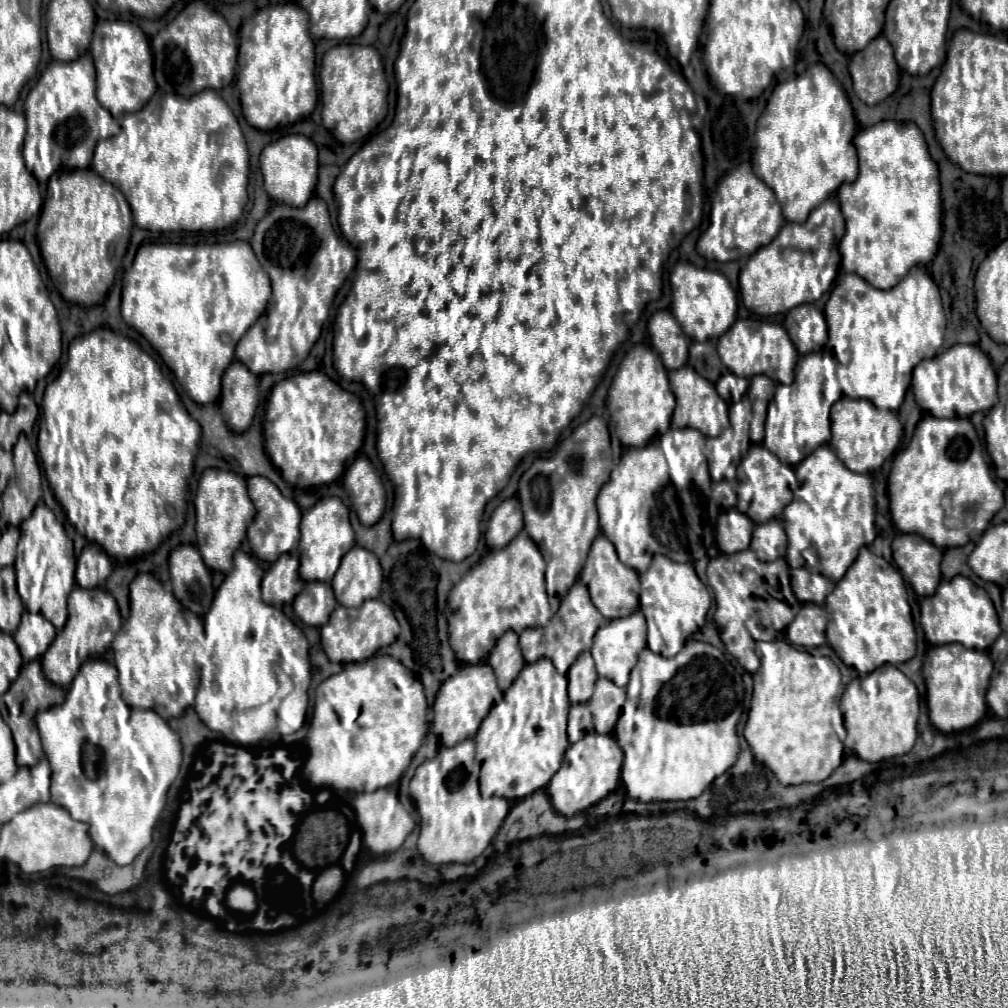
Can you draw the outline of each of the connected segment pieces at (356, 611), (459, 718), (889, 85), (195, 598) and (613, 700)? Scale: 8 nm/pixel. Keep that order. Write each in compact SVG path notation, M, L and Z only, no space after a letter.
M366 600L360 608L338 606L332 612L330 622L322 626L320 636L322 636L322 648L326 656L332 662L348 664L348 662L360 662L360 660L372 658L378 648L392 644L398 632L400 632L400 626L396 624L392 610L382 600Z
M488 664L464 666L456 676L450 676L438 690L432 706L434 720L432 730L444 746L454 746L466 738L474 738L488 710L503 698L503 692L496 686L496 676Z
M878 36L864 50L856 52L850 60L850 74L854 92L862 102L878 104L886 100L896 90L900 78L890 42Z
M184 544L170 554L170 578L180 604L204 616L214 600L214 590L210 570L200 560L200 552L196 552L194 546Z
M598 678L594 696L588 700L588 708L592 712L598 734L610 734L614 730L624 700L626 700L626 688L620 688L606 678Z

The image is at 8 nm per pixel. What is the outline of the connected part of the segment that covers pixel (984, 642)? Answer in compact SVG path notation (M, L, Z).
M964 576L942 582L934 596L924 598L920 607L920 626L926 632L926 640L934 646L958 642L976 650L988 650L1002 632L996 608L986 590Z

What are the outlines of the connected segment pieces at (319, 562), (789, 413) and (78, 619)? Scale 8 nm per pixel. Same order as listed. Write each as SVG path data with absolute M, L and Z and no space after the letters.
M338 496L320 500L314 508L304 512L300 523L300 576L308 580L332 582L342 556L354 546L354 530L350 526L348 508Z
M812 352L806 356L802 356L800 360L798 360L798 366L796 366L796 376L794 376L794 382L790 384L790 386L784 386L784 384L778 384L778 388L776 388L776 392L774 398L769 404L767 409L767 418L766 418L766 438L764 438L764 446L772 452L772 454L776 454L780 460L784 460L784 464L790 464L790 466L796 466L798 462L802 462L812 450L816 450L818 446L822 446L822 444L828 444L830 442L831 437L831 421L830 421L830 407L840 398L852 398L852 399L862 399L856 398L856 394L854 394L854 388L852 388L852 384L850 384L850 378L848 378L848 366L841 365L834 356L829 355L823 352Z
M76 586L68 598L68 622L66 622L64 630L60 630L56 634L52 648L48 648L48 652L42 656L42 672L44 672L46 680L56 686L68 688L72 684L78 668L82 665L82 660L104 654L106 648L110 646L110 642L114 640L116 632L120 630L120 626L122 626L122 618L120 618L120 610L118 610L114 596L110 596L108 592L102 592L102 590L86 590L86 588Z

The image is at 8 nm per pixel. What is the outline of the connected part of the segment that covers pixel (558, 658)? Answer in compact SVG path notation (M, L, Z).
M576 582L566 598L560 604L560 610L553 616L549 624L542 628L530 628L520 634L520 648L523 657L528 664L536 662L538 658L550 658L560 674L566 674L576 656L584 650L590 650L592 636L604 622L604 616L596 612L596 606L592 604L588 596L588 588L582 582Z

